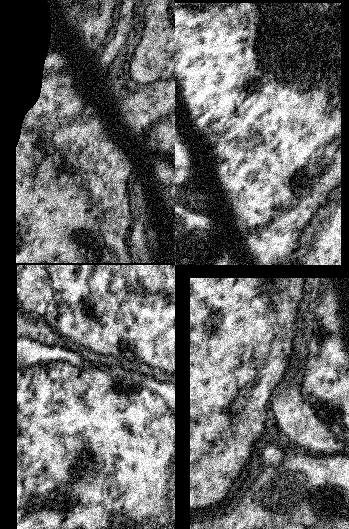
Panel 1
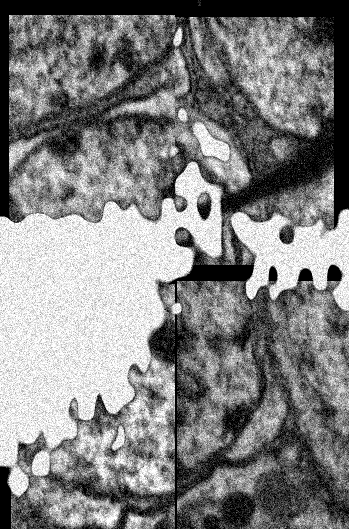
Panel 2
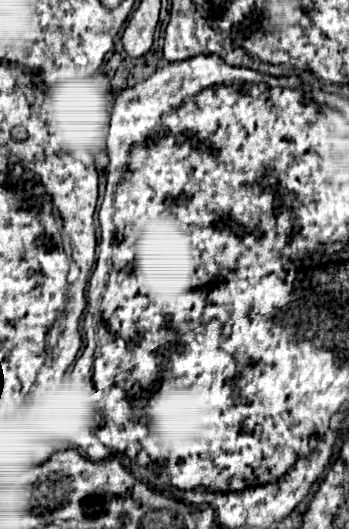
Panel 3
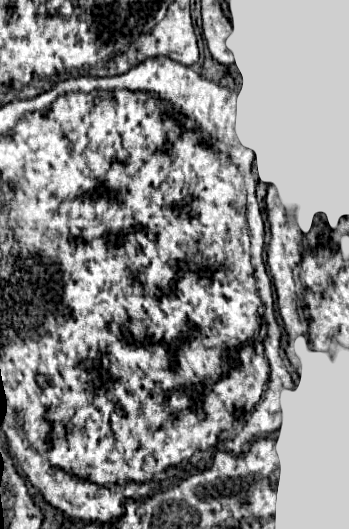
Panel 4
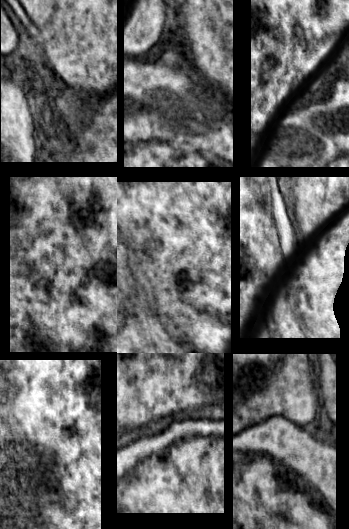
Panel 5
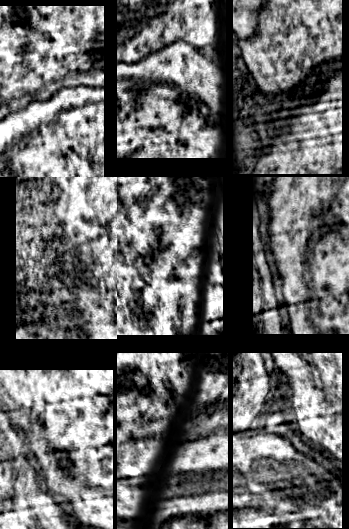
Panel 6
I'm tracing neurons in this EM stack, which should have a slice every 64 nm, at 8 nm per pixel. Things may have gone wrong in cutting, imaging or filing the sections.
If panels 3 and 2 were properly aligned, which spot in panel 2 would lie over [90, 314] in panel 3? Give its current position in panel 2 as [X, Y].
[263, 318]

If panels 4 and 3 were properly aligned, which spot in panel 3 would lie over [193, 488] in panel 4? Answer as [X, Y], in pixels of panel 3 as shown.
[142, 493]

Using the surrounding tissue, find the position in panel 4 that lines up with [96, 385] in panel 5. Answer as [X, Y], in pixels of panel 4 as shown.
[102, 196]

